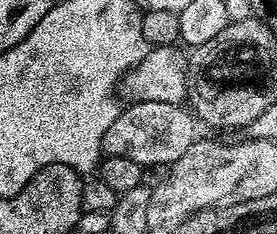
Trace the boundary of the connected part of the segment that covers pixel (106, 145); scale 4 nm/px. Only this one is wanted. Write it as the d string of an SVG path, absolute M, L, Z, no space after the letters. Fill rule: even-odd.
M136 101L118 113L108 127L102 142L105 156L128 157L143 167L149 165L167 166L179 160L197 140L197 122L193 114L181 104L160 101Z

